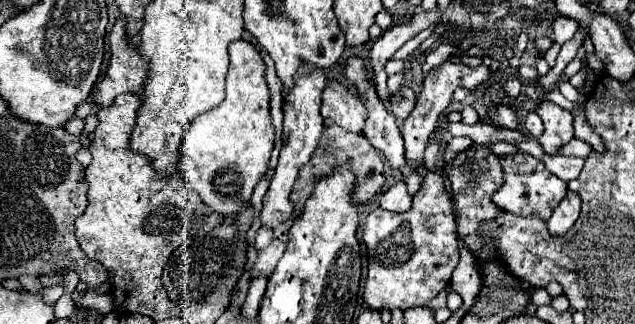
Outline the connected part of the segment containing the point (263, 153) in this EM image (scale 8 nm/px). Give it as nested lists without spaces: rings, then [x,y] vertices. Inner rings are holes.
[[[239,39],[229,47],[229,73],[227,73],[227,97],[225,101],[215,107],[213,111],[207,111],[205,115],[199,115],[183,145],[179,148],[180,159],[179,169],[185,186],[189,190],[197,191],[201,201],[211,207],[219,215],[237,215],[245,203],[249,203],[255,185],[265,177],[269,157],[273,151],[273,127],[271,127],[271,115],[269,115],[269,89],[265,83],[265,63],[261,59],[261,53]]]

